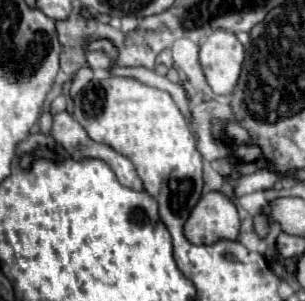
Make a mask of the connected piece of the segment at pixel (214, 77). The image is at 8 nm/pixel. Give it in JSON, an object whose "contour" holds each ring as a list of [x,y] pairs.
{"contour":[[[214,30],[200,46],[200,64],[208,86],[214,94],[230,96],[238,76],[242,72],[244,46],[236,34],[226,30]]]}

